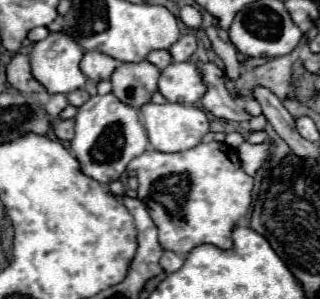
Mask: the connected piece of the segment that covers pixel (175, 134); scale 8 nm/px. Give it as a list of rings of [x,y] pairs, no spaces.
[[[148,102],[140,108],[144,116],[144,126],[148,130],[148,138],[154,150],[160,152],[184,152],[196,144],[202,142],[202,136],[208,132],[208,118],[204,110],[196,106],[184,106],[184,104],[154,104]]]

